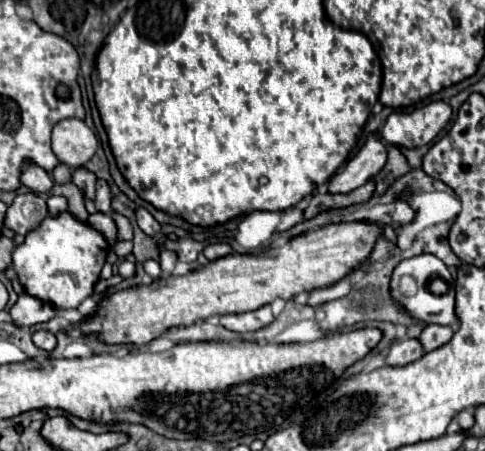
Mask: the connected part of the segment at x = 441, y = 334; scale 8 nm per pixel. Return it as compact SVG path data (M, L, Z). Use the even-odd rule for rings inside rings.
M427 325L423 329L423 333L419 335L419 339L421 339L425 351L433 351L433 349L445 345L451 339L451 335L453 335L453 329L449 325L445 325L445 327L443 325Z

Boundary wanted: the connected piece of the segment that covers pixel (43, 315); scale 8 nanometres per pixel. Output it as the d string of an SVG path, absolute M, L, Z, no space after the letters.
M19 295L17 303L11 307L11 319L19 327L31 327L35 323L43 323L55 317L57 307L51 303L41 303L41 299L33 299L31 295Z

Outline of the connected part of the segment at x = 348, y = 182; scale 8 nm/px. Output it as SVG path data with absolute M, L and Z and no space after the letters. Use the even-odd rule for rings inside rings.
M371 133L361 151L343 165L329 183L329 193L349 193L361 187L369 177L375 177L387 161L387 145L377 133Z

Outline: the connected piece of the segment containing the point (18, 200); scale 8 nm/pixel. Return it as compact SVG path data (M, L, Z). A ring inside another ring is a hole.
M21 193L7 207L3 225L19 235L25 235L27 231L35 229L45 219L45 215L47 215L47 205L41 195Z

